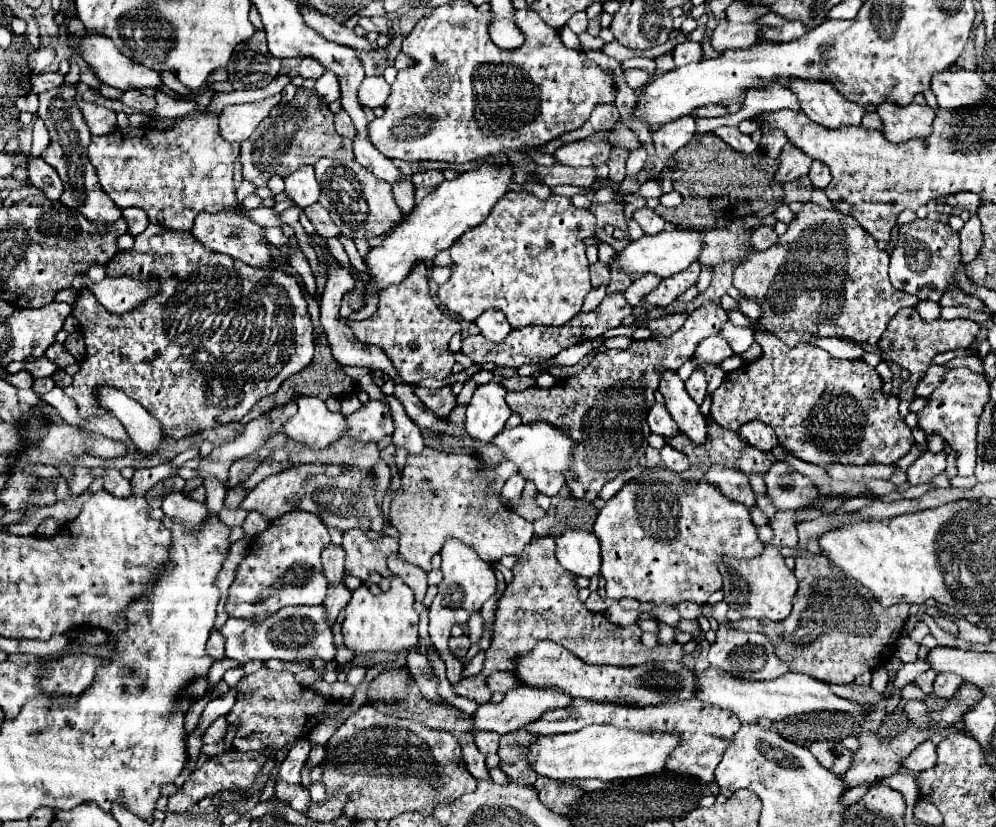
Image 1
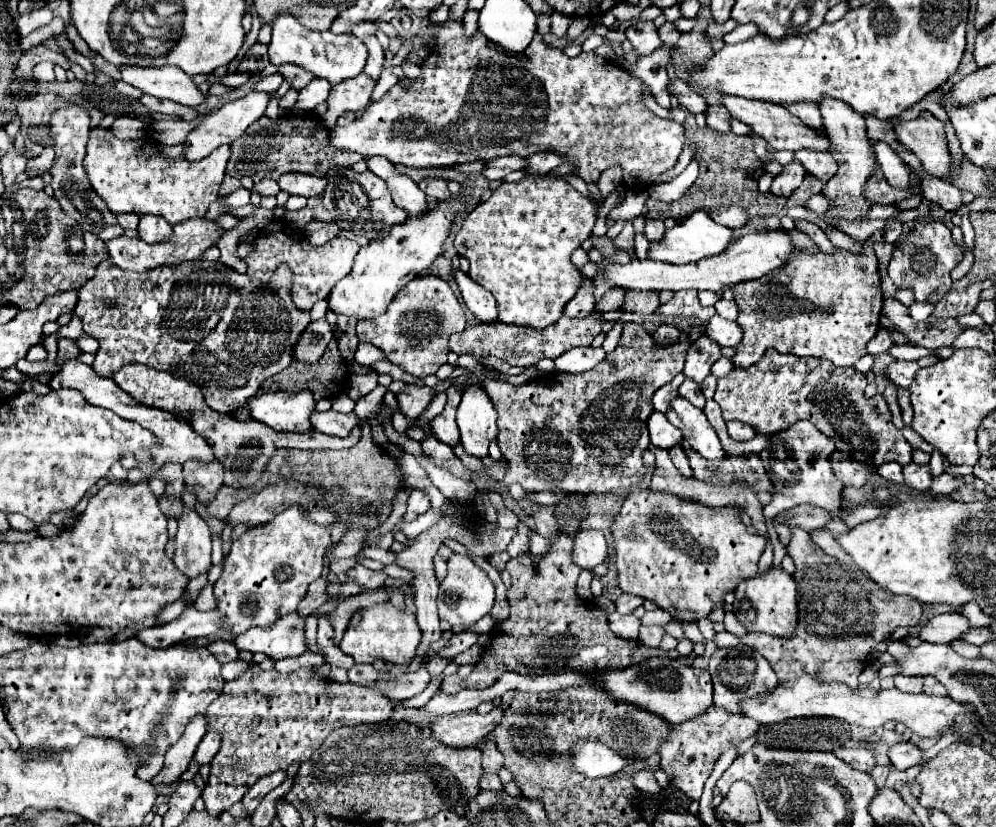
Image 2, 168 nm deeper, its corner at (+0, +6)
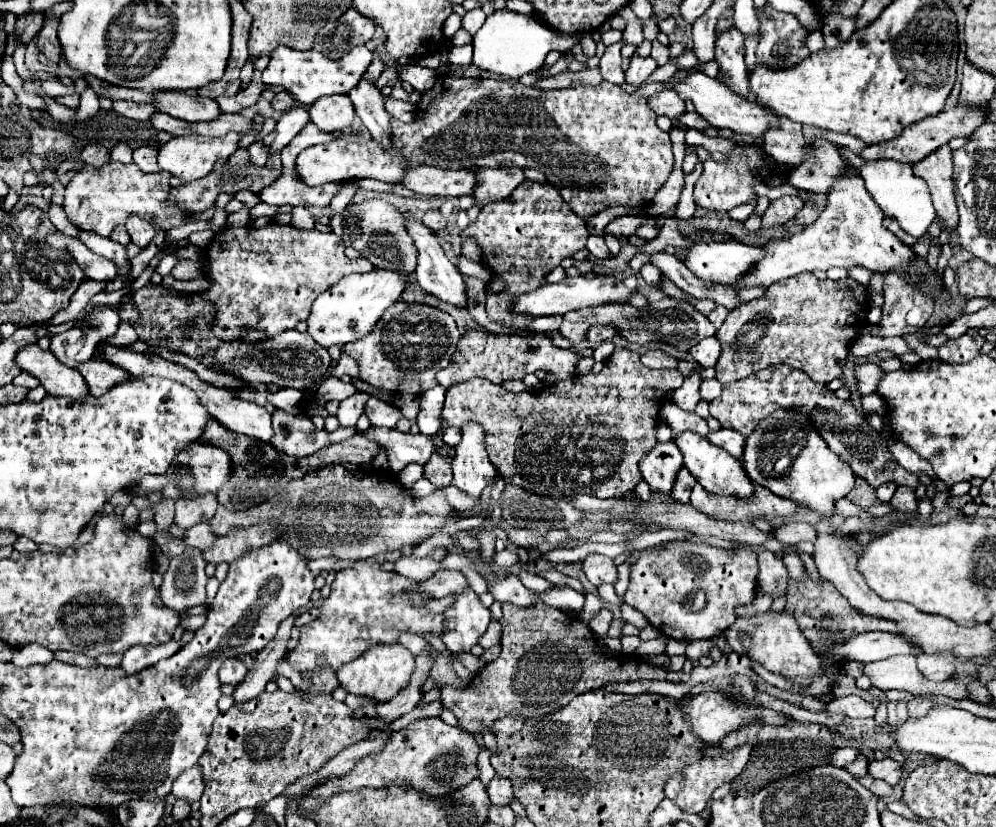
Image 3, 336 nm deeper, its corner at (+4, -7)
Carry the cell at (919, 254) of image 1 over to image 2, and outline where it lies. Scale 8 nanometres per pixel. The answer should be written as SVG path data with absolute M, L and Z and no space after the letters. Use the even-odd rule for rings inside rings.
M907 221L903 223L901 237L895 241L895 249L887 271L899 289L913 289L917 301L937 303L947 291L951 291L951 271L959 265L961 259L963 249L955 243L951 229L947 229L941 221Z

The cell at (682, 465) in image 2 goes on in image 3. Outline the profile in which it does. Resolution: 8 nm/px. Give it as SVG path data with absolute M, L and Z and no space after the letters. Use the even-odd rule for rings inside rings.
M683 468L683 470L679 472L679 476L677 476L677 482L675 482L673 492L671 492L673 500L677 500L677 502L681 502L681 504L687 504L693 486L695 486L695 478L689 474L687 468Z

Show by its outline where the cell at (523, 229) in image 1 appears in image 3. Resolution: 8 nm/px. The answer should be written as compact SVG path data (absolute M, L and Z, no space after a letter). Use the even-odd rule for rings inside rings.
M525 180L509 198L485 206L479 212L477 222L469 224L469 228L461 232L461 240L467 238L473 238L481 246L483 264L493 272L493 276L501 276L507 282L505 292L487 294L487 316L511 322L519 330L527 330L525 324L533 318L517 318L509 310L509 298L547 284L545 276L559 266L563 258L585 248L589 232L585 220L577 218L577 214L569 210L569 204L561 198L555 186L549 182L539 184Z

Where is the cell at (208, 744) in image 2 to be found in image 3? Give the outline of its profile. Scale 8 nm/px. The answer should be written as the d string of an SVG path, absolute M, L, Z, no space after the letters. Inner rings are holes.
M193 766L189 770L185 770L185 774L181 774L175 782L173 782L173 792L171 792L177 800L185 800L187 804L193 804L201 798L203 794L203 782L201 782L201 768Z

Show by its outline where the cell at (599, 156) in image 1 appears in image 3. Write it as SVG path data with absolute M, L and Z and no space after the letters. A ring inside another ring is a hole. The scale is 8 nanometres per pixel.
M477 168L475 178L477 186L471 196L479 206L507 198L525 180L521 168Z

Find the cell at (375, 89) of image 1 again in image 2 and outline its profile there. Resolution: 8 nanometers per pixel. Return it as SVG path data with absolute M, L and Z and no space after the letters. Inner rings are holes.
M359 73L357 77L343 81L341 85L331 87L331 93L329 93L329 99L327 99L329 109L323 115L325 125L331 129L337 121L337 117L345 111L353 111L353 113L365 111L371 103L371 93L373 93L375 85L377 83L369 75Z

